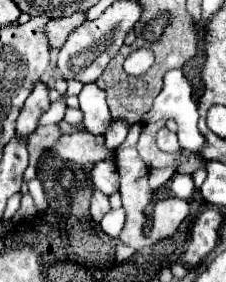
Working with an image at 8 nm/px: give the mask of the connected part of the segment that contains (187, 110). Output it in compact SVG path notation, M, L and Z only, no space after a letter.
M172 69L164 75L164 87L154 107L140 121L146 125L160 121L160 117L172 117L178 123L180 148L198 151L206 145L206 139L198 131L198 109L192 99L192 87L182 69Z

